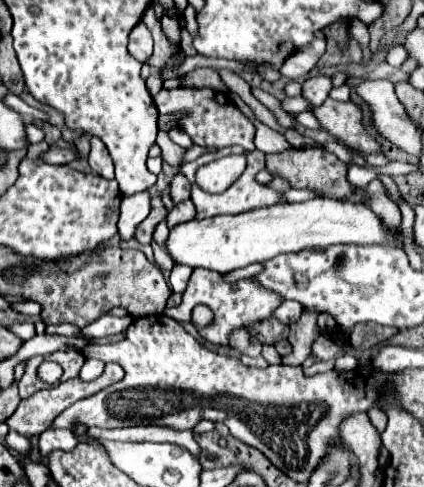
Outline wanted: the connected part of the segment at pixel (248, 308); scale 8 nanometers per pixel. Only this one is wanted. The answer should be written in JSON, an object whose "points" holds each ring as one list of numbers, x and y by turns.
{"points":[[201,267,193,269,193,275,189,279,189,285,183,293,183,301,177,307,167,307,165,315,169,315,171,319,187,321,191,323,191,311,197,305,207,305,213,311,213,323,205,325,205,327,197,327,199,335,213,343,213,345,221,345,221,347,229,347,229,337,235,329,247,329,249,325,253,325,255,321,263,321,263,319,271,319,273,311,281,305,283,301,277,299,277,295,273,295,271,291,265,291,265,287,257,287,257,283,253,283,253,279,239,279,235,283,225,281,225,277,221,273,215,271,205,271]]}

